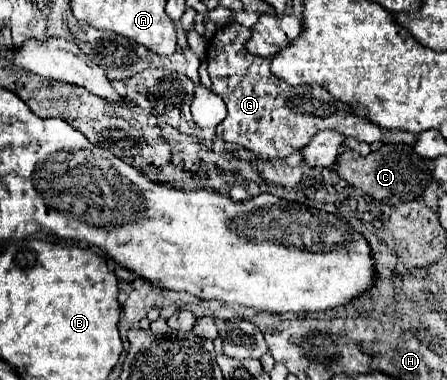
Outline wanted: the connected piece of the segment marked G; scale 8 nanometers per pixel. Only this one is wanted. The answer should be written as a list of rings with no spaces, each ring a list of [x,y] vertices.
[[[239,24],[223,26],[215,32],[207,46],[207,62],[211,76],[211,92],[221,96],[227,104],[227,118],[217,126],[225,142],[233,142],[251,150],[263,160],[285,158],[291,152],[303,150],[307,142],[321,130],[335,130],[343,136],[353,136],[367,144],[409,144],[413,146],[415,134],[403,130],[379,130],[371,126],[365,118],[357,118],[349,106],[335,102],[327,90],[319,84],[315,86],[291,86],[281,78],[275,78],[269,70],[269,60],[261,56],[247,54],[243,42],[249,38],[249,28]]]

